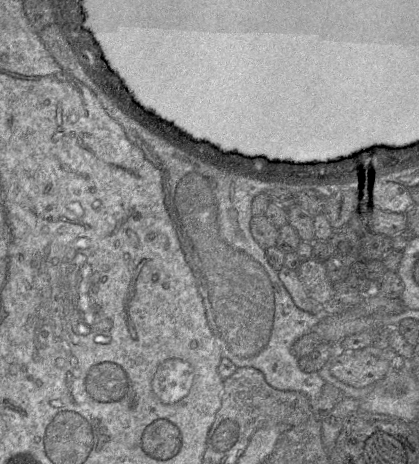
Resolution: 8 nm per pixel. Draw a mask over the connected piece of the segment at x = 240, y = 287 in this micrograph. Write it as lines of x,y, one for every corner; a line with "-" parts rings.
50,24
39,33
44,46
69,75
88,87
97,97
107,114
124,130
126,137
144,154
144,157
159,169
163,176
164,204
168,215
175,227
185,260
191,268
198,291
206,291
206,302
210,302
216,325
219,330
221,356
229,359
237,368
251,367
259,370
266,382
280,391
295,391
307,396
311,402
316,401
322,394
326,383
340,389
345,397
358,401
368,396
372,387
354,388
335,378
329,367
319,372
305,373
299,367
298,358
293,354
294,344
322,321
323,315
313,315
300,310
292,300
290,294
279,279
278,272
269,264
266,252
254,240
250,231
252,217
252,202
261,194
278,189
276,183
247,178
240,174
224,171
206,164
192,155
180,150
166,140
150,133
124,113
107,98
100,89
88,78
76,60
72,50
56,24

